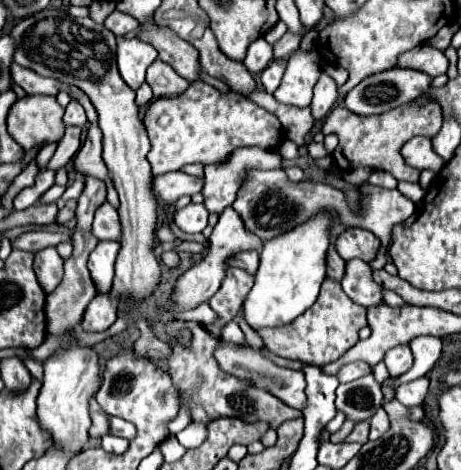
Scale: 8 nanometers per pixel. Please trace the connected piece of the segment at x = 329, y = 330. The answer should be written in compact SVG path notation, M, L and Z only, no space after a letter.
M325 279L325 285L321 285L319 296L313 304L313 309L307 309L301 317L291 321L285 327L269 327L269 329L259 329L259 337L263 339L265 347L287 359L297 359L297 361L307 361L311 365L327 365L335 359L339 359L345 351L349 351L357 341L357 333L361 327L367 325L365 317L367 309L355 305L341 289L337 281Z

